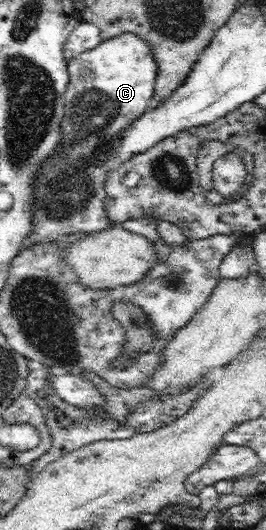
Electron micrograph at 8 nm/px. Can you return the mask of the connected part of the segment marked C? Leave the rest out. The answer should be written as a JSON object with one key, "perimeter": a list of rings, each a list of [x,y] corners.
{"perimeter":[[[125,33],[111,40],[103,41],[96,48],[77,55],[68,62],[69,84],[63,95],[64,116],[61,122],[60,146],[56,154],[45,162],[37,172],[33,184],[33,225],[32,232],[23,241],[22,248],[54,242],[68,234],[86,232],[95,234],[106,230],[110,226],[104,199],[104,180],[113,165],[106,161],[96,161],[95,153],[104,149],[124,128],[128,128],[136,118],[144,113],[154,100],[154,87],[156,86],[156,70],[158,64],[148,43],[144,43],[138,35]]]}

